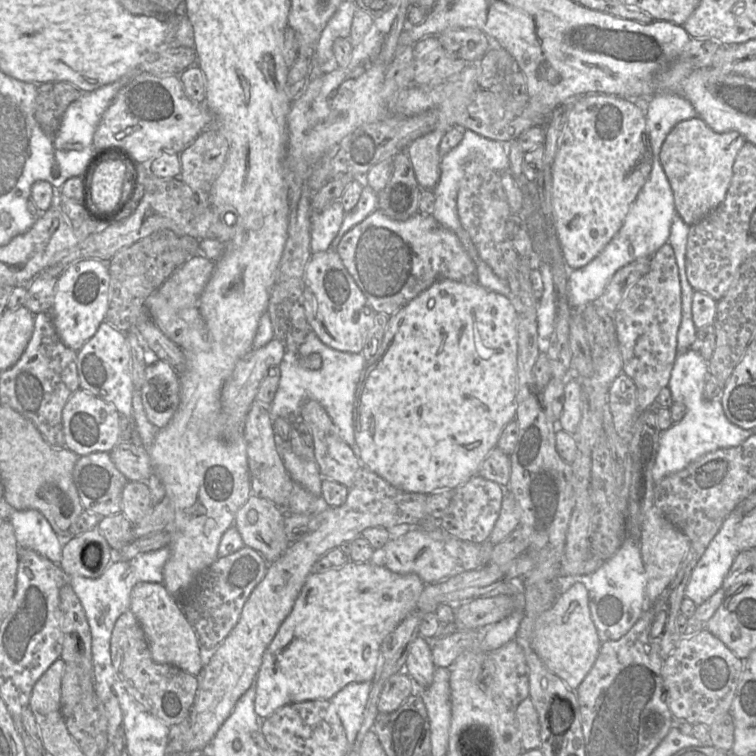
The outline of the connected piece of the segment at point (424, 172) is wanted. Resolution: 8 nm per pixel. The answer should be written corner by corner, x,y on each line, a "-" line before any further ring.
436,129
416,140
406,149
421,189
434,189
440,178
439,145
447,131

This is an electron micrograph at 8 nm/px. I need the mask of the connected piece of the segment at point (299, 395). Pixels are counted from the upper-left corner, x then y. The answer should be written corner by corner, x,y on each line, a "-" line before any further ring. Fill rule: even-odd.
311,330
296,350
286,351
278,366
280,368
280,381
269,407
272,422
278,417
286,420
289,417
300,418
302,404
306,400
316,400
328,413
337,427
340,437
351,447
356,458
360,460
360,448
354,435
353,409
357,386
366,364
367,360
362,353
347,353
333,349
325,345
-
312,353
321,355
322,367
317,370
302,368
299,364
300,359

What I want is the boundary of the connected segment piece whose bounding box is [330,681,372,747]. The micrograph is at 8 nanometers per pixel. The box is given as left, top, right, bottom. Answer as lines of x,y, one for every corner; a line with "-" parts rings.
372,681
351,682
330,699
343,725
350,747
362,725
371,688

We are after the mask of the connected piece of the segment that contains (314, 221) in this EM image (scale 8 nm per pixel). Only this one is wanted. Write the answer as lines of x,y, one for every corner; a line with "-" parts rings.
340,201
333,202
322,211
312,212
310,241
312,254
331,249
345,214

